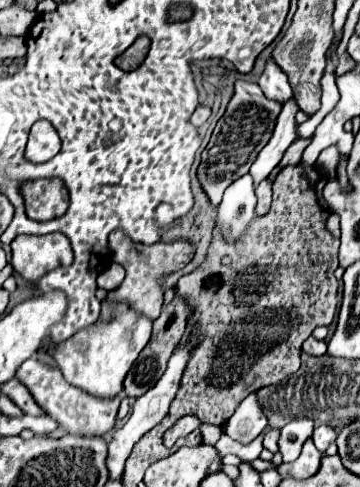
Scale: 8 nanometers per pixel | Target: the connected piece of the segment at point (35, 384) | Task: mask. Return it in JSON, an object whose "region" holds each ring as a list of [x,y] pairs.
{"region":[[[34,357],[24,361],[18,367],[16,379],[28,387],[30,395],[36,399],[40,409],[48,417],[52,417],[60,425],[60,429],[64,429],[68,435],[102,437],[110,429],[114,429],[114,425],[116,425],[116,413],[118,413],[118,405],[120,405],[122,395],[118,395],[116,399],[96,399],[96,397],[76,389],[74,385],[66,383],[66,379],[58,367],[50,367],[46,363],[40,363]]]}

